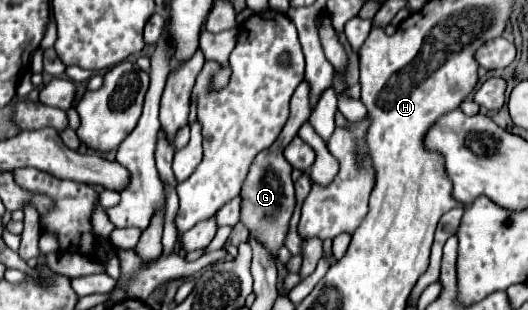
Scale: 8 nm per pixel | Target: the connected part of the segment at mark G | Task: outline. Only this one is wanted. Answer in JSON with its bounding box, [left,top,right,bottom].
[240,81,312,261]

